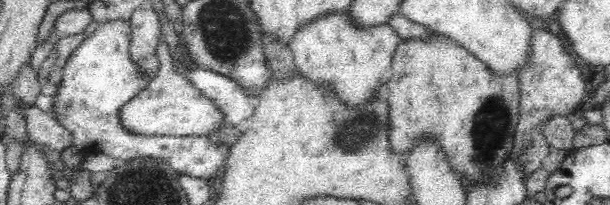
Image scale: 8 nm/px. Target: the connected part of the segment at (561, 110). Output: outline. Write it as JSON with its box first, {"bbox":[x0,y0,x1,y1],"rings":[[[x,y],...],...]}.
{"bbox":[514,25,586,177],"rings":[[[534,25],[531,27],[527,47],[527,58],[519,69],[519,118],[515,129],[514,148],[518,148],[518,158],[525,163],[526,177],[541,167],[548,155],[550,146],[541,132],[541,123],[551,115],[573,117],[578,110],[576,105],[586,96],[584,79],[580,65],[572,55],[568,55],[564,41],[552,31]]]}

